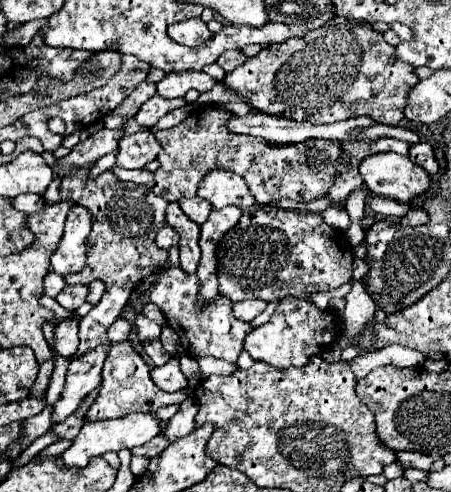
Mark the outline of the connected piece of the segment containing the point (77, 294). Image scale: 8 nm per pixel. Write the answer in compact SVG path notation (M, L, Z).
M68 286L54 300L66 310L76 310L76 308L80 308L84 304L86 294L88 294L88 286Z

